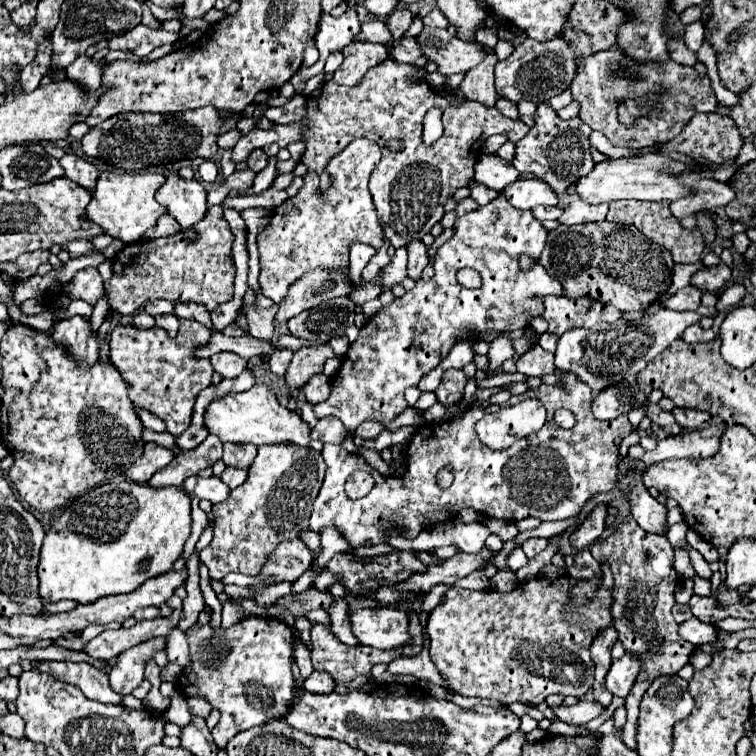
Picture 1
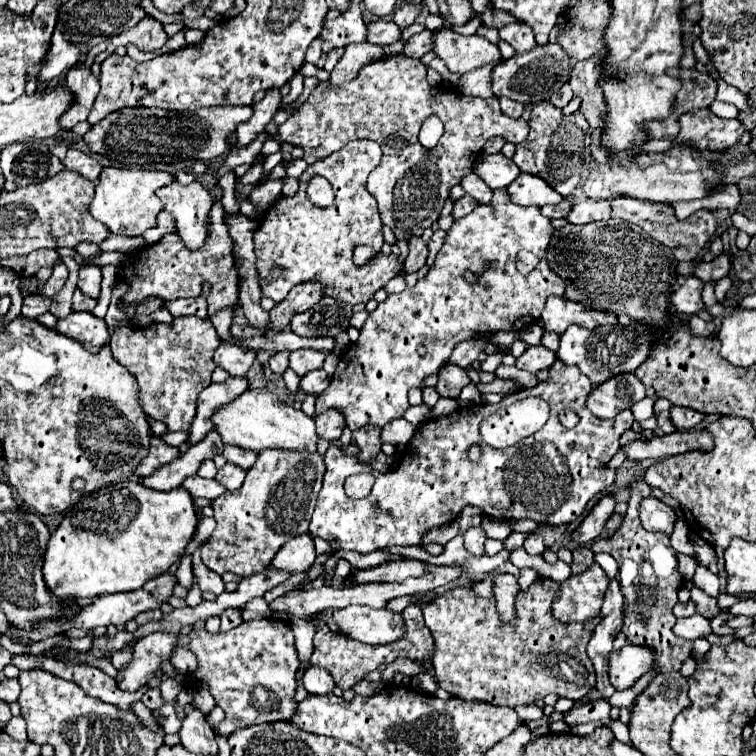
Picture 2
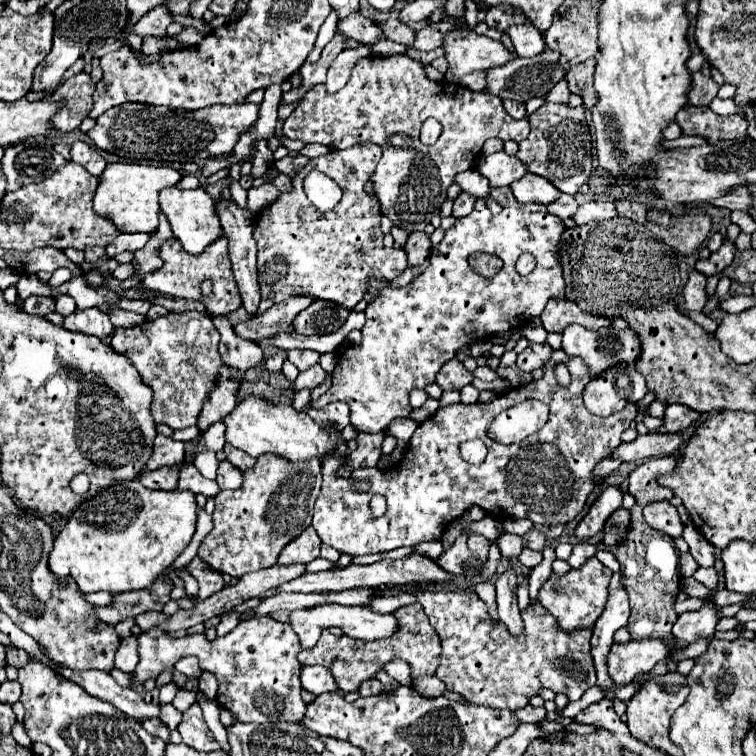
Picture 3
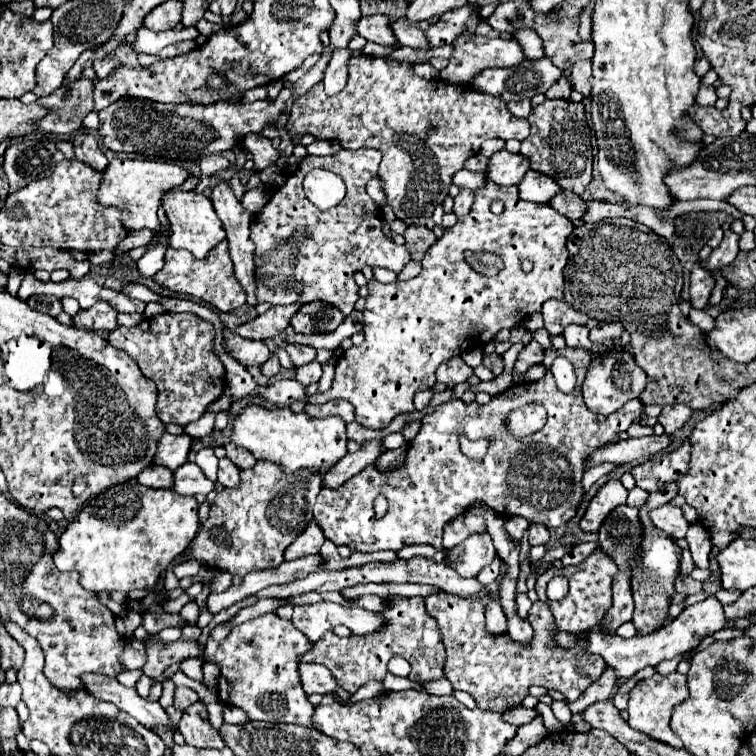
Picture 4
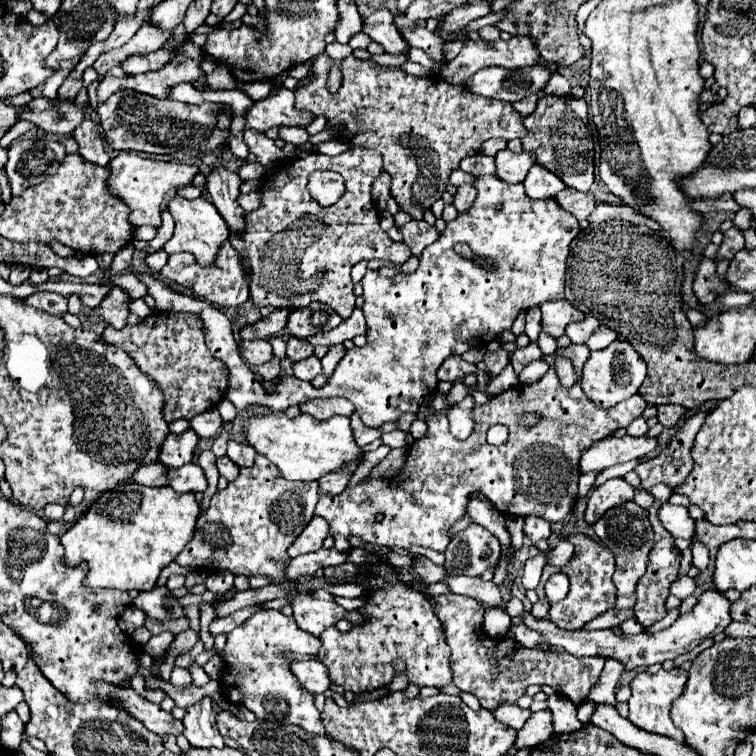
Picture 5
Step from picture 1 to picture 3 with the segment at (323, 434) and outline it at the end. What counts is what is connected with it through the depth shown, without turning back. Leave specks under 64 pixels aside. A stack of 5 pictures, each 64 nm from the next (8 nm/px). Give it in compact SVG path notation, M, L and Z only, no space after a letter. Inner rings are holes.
M330 402L320 410L308 406L306 412L310 414L312 420L320 420L320 424L328 424L328 420L332 420L332 424L340 424L340 430L350 424L350 408L348 404L342 402Z

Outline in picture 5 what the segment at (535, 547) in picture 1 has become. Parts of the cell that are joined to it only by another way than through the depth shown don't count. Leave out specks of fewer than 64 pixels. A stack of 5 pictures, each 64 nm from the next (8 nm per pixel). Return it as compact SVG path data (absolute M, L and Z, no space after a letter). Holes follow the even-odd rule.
M526 516L524 518L524 534L536 544L538 540L550 536L550 522L540 516Z

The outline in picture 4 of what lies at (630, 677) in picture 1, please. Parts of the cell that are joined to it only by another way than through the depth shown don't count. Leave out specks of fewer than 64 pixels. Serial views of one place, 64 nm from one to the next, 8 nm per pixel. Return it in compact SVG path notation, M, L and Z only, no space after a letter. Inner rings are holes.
M706 596L704 600L696 602L694 606L688 606L680 612L680 616L670 624L670 626L664 626L652 634L646 634L646 636L634 636L634 638L620 638L616 634L604 634L604 632L598 632L598 630L590 630L588 634L586 632L580 632L580 634L572 634L572 632L556 632L554 634L554 642L566 650L574 648L576 642L586 642L586 650L590 654L600 654L608 666L612 666L618 674L618 678L630 678L634 676L638 670L646 668L646 666L656 666L660 664L662 660L672 660L676 658L678 654L686 654L688 650L696 648L700 644L702 638L706 636L712 636L714 632L722 630L726 626L726 616L724 616L724 606L722 602L716 598L716 596Z

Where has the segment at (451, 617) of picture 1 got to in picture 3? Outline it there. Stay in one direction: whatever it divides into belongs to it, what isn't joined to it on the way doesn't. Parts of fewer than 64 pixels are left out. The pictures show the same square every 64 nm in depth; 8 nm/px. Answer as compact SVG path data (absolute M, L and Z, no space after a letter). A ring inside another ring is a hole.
M426 590L418 596L404 593L400 596L373 598L369 605L375 612L389 614L414 603L424 606L428 620L442 640L442 660L436 676L446 684L448 690L460 692L472 704L498 710L518 710L528 704L538 688L550 688L552 692L566 694L568 700L578 700L590 686L596 684L596 668L590 652L584 650L584 658L576 658L580 646L572 648L568 642L570 650L566 656L550 656L548 630L560 630L554 616L538 600L532 600L528 610L522 612L526 630L520 638L512 636L504 624L490 622L486 604L478 598L476 592Z

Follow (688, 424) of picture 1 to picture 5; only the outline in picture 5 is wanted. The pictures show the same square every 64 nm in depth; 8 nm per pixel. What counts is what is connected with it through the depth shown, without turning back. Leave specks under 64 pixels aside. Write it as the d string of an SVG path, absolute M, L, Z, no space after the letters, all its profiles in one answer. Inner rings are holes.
M662 404L662 406L656 406L658 408L658 422L664 426L664 428L672 428L680 422L680 418L684 416L686 408L684 406L676 406L676 404Z

